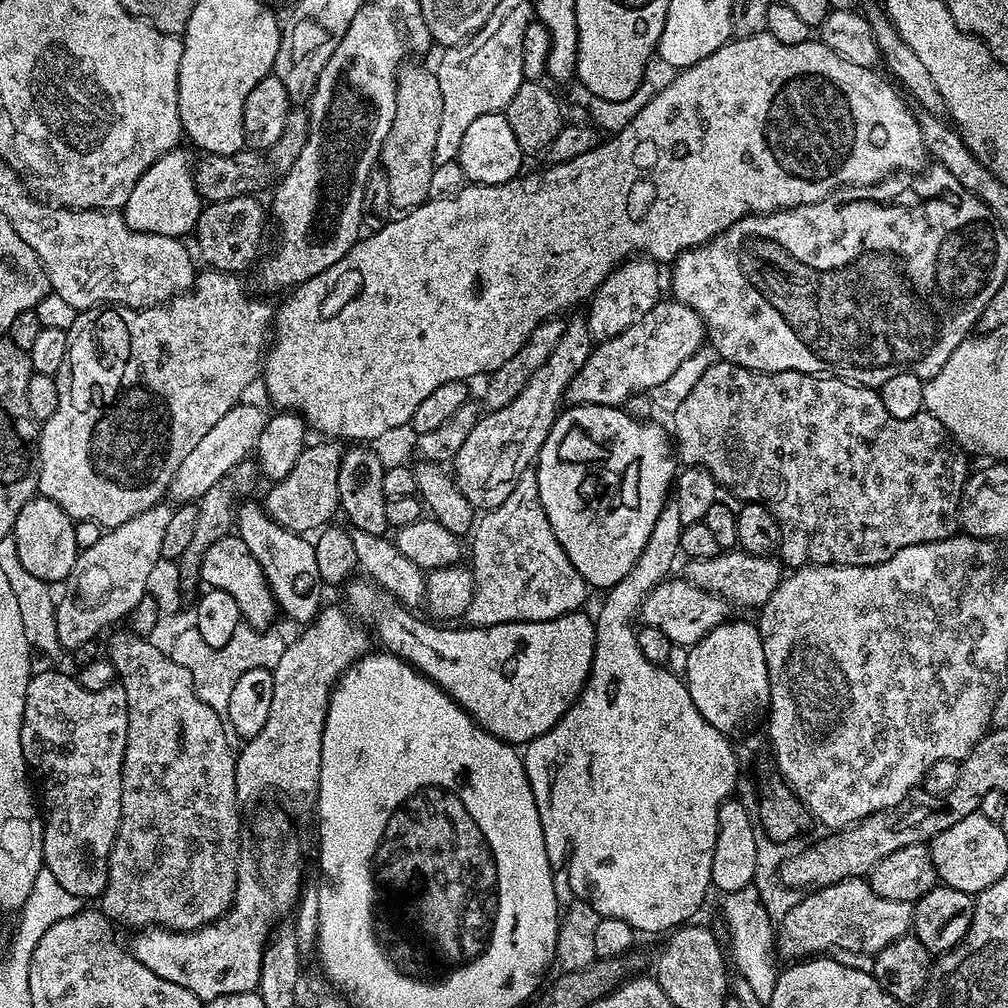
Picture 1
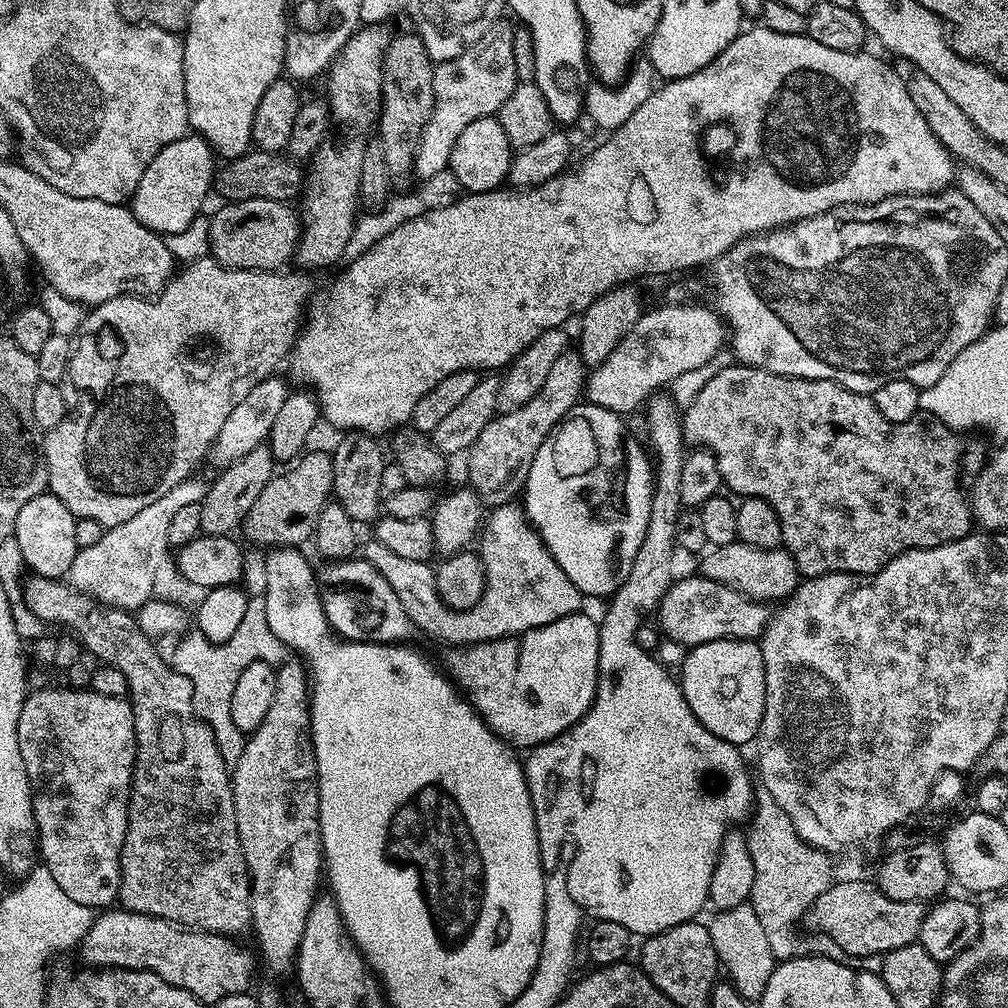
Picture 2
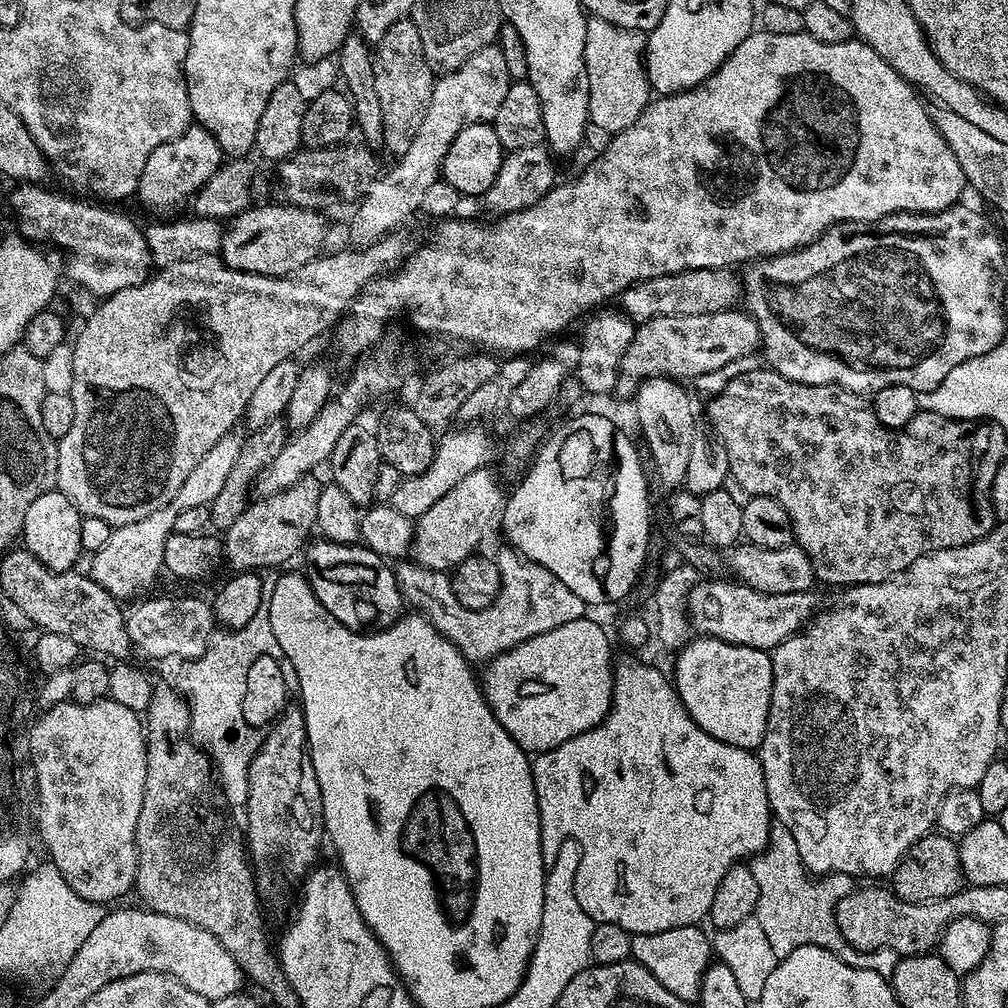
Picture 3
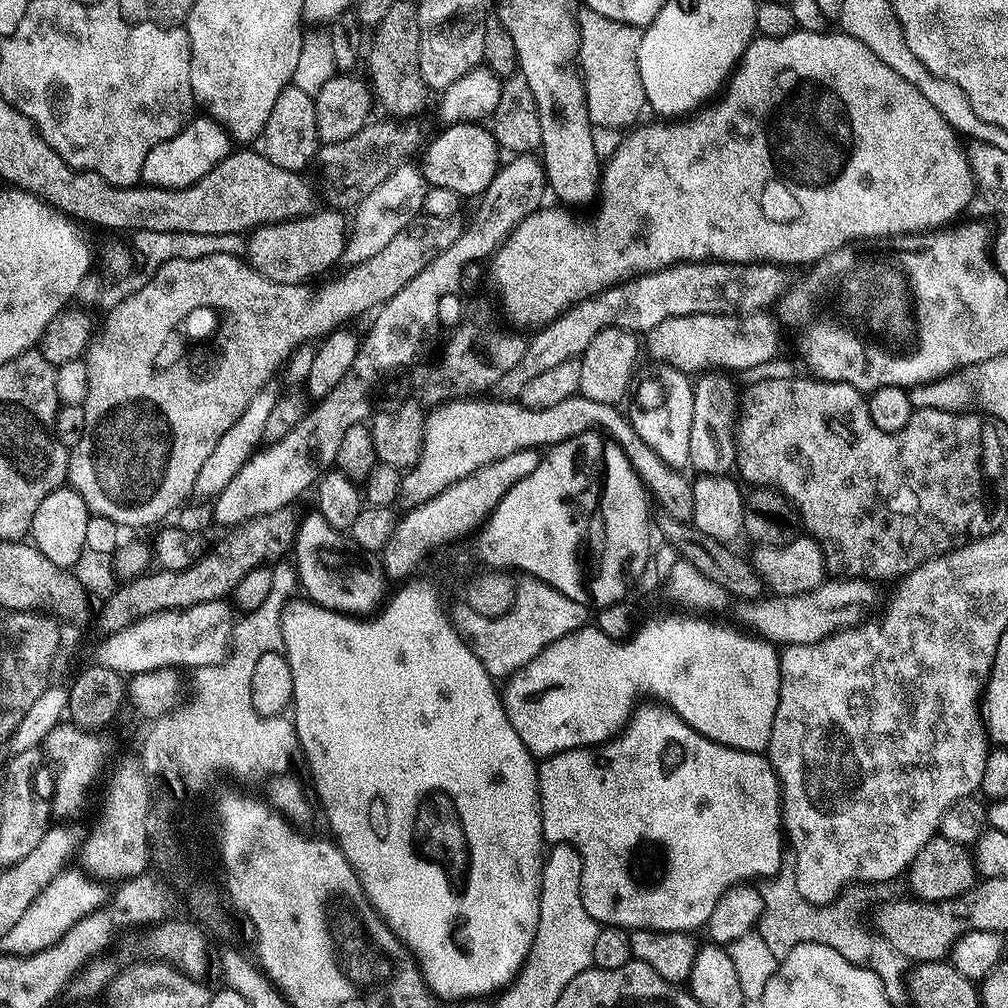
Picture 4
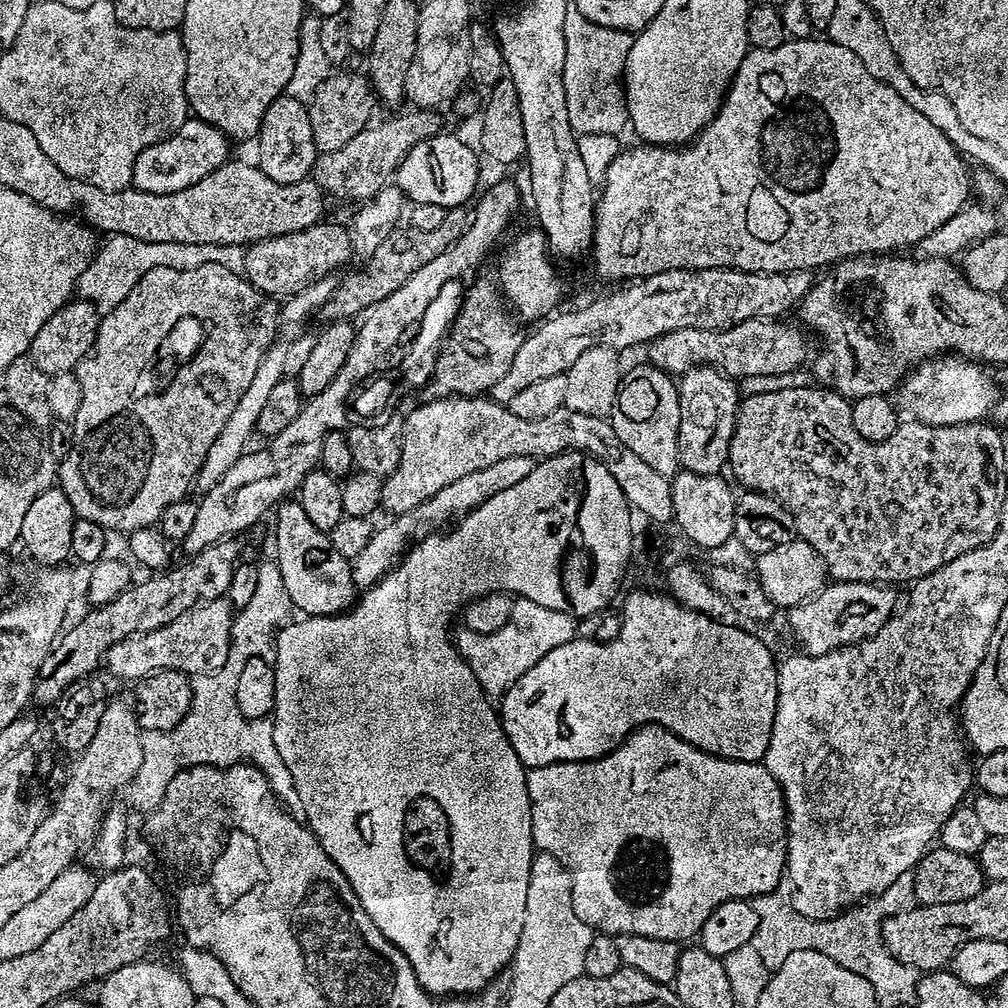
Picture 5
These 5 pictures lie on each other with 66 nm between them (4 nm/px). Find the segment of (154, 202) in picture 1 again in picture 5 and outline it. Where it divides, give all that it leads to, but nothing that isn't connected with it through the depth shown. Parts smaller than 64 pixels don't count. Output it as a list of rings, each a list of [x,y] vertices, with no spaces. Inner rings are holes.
[[[189,118],[174,134],[142,150],[136,163],[132,184],[147,192],[166,193],[186,190],[186,186],[202,182],[206,174],[218,170],[218,166],[228,161],[230,158],[228,143],[230,143],[229,137],[217,124],[211,124],[209,120]]]

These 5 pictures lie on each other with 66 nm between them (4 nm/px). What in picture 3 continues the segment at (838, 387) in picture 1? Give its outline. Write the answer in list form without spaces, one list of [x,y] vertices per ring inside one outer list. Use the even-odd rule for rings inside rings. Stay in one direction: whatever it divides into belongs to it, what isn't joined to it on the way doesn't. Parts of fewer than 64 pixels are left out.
[[[763,366],[753,372],[734,378],[722,391],[707,401],[708,420],[717,432],[719,443],[723,444],[728,459],[728,475],[748,496],[769,496],[782,502],[782,510],[790,514],[792,534],[795,543],[809,556],[815,579],[821,584],[873,584],[906,570],[918,558],[943,548],[966,546],[980,540],[995,528],[998,520],[992,507],[992,483],[998,474],[998,466],[1006,459],[1002,426],[987,420],[951,420],[937,412],[919,411],[904,428],[887,428],[878,422],[871,403],[861,393],[851,392],[836,384],[799,384],[788,380],[782,374]]]

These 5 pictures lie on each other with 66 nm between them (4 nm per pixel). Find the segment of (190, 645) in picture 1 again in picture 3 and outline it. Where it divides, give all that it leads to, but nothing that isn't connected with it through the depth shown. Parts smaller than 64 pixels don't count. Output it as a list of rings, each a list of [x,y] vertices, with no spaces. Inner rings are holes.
[[[267,603],[259,606],[249,624],[226,634],[224,642],[213,643],[202,656],[179,661],[173,683],[187,699],[189,729],[193,741],[209,754],[217,785],[225,803],[242,808],[249,798],[249,764],[258,742],[254,738],[238,738],[239,728],[245,727],[241,706],[245,693],[246,673],[260,656],[281,655],[280,644],[269,628]]]

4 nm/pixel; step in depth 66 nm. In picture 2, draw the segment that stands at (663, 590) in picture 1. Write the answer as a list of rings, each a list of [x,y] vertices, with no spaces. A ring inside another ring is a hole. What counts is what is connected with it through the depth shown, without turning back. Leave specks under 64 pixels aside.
[[[694,574],[694,576],[684,576],[681,580],[680,577],[673,579],[672,585],[660,599],[658,615],[660,615],[661,625],[659,624],[659,627],[667,639],[669,636],[670,639],[677,640],[680,644],[688,644],[687,646],[705,644],[715,640],[756,640],[763,636],[765,628],[768,627],[770,619],[770,608],[769,612],[768,608],[767,603],[754,601],[722,582],[712,581],[701,574]]]

